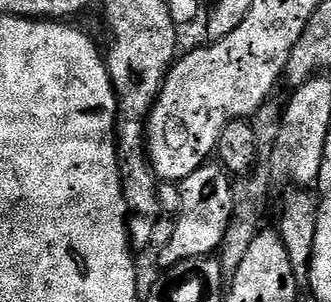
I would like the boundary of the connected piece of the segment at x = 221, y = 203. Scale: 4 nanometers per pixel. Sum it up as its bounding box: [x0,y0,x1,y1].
[159,164,233,268]

